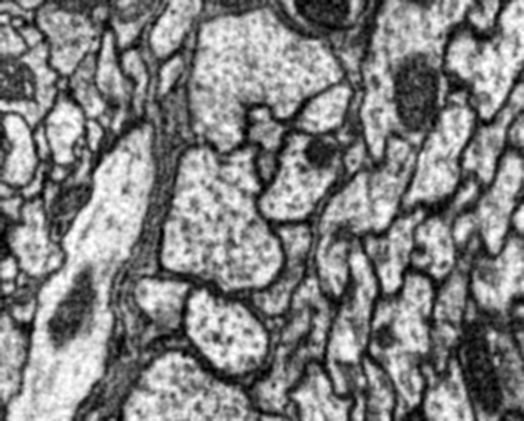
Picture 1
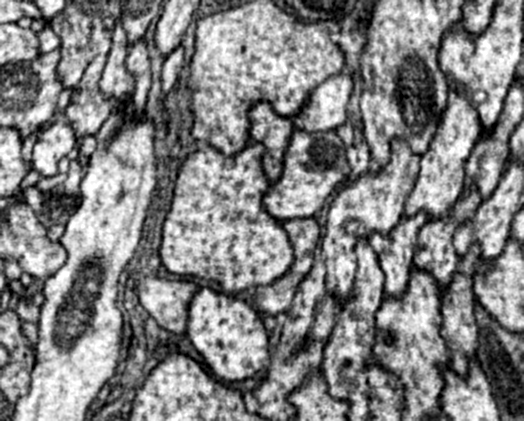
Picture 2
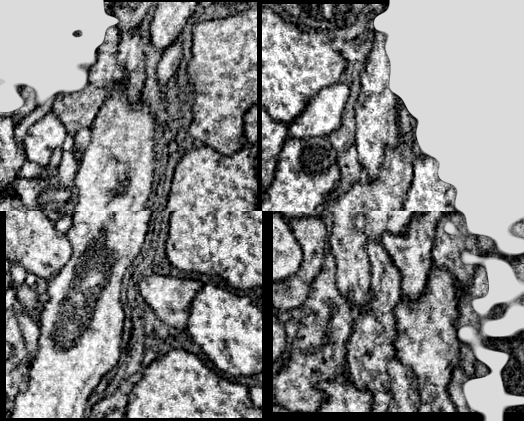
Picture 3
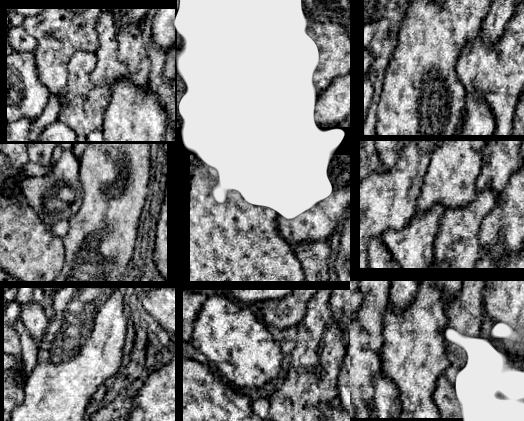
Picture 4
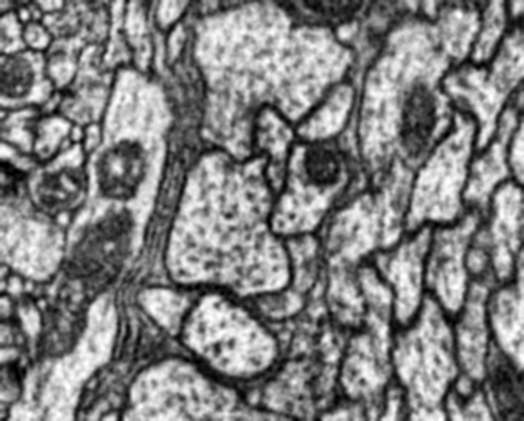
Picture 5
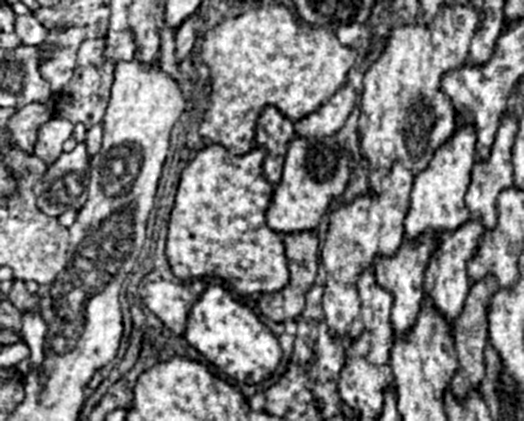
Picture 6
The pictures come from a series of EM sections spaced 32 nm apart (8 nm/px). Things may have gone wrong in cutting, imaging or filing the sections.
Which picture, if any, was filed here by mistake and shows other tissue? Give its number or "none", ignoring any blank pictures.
none

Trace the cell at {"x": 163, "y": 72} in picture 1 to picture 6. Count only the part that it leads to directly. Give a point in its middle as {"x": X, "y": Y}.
{"x": 186, "y": 36}

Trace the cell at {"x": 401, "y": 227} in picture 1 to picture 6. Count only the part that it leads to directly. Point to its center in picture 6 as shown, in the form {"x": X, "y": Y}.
{"x": 403, "y": 276}

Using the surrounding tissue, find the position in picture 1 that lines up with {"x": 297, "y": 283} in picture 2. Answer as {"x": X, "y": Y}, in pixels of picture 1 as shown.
{"x": 292, "y": 291}

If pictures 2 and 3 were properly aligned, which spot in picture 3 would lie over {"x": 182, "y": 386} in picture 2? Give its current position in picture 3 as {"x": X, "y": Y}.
{"x": 178, "y": 380}

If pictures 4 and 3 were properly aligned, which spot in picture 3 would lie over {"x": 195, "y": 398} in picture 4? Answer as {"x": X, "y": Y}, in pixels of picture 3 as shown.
{"x": 189, "y": 390}

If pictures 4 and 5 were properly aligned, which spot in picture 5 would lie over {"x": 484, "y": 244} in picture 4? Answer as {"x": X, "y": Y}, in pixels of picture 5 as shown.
{"x": 472, "y": 264}

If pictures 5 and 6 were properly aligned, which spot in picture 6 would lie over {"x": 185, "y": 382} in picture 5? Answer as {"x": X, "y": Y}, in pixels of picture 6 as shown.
{"x": 190, "y": 382}

